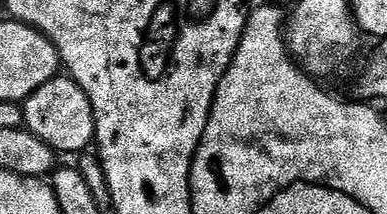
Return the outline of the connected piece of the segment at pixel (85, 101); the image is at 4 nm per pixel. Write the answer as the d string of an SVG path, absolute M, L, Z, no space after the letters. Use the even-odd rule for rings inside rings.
M56 76L41 84L41 88L37 88L37 92L30 94L27 101L22 103L22 108L25 129L45 140L45 144L49 144L60 155L78 155L94 143L95 109L91 107L87 92L70 76Z

